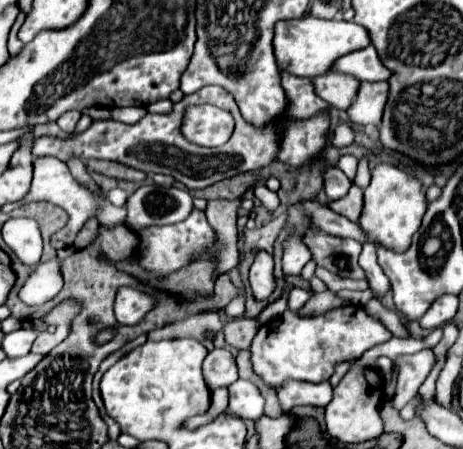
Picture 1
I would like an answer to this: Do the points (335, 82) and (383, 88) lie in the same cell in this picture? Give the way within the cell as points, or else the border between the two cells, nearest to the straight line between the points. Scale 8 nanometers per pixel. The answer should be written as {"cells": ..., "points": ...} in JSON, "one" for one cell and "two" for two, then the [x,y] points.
{"cells":"two","points":[[346,112],[351,108],[351,105],[354,103],[354,100],[356,99],[357,93],[360,89],[361,81]]}

